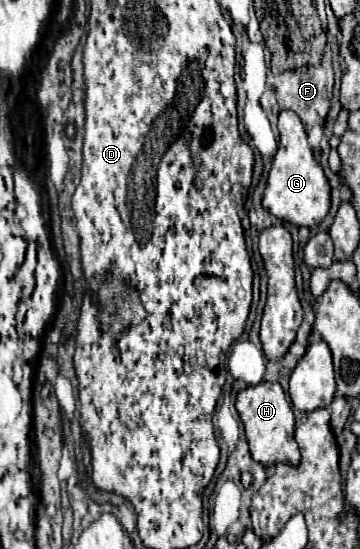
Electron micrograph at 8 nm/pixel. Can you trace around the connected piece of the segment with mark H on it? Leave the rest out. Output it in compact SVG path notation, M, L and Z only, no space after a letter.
M261 382L257 386L247 386L237 394L235 408L239 412L239 418L245 428L245 436L251 448L251 456L265 464L277 464L277 462L289 462L299 464L299 446L295 442L295 416L287 402L287 396L277 382Z

